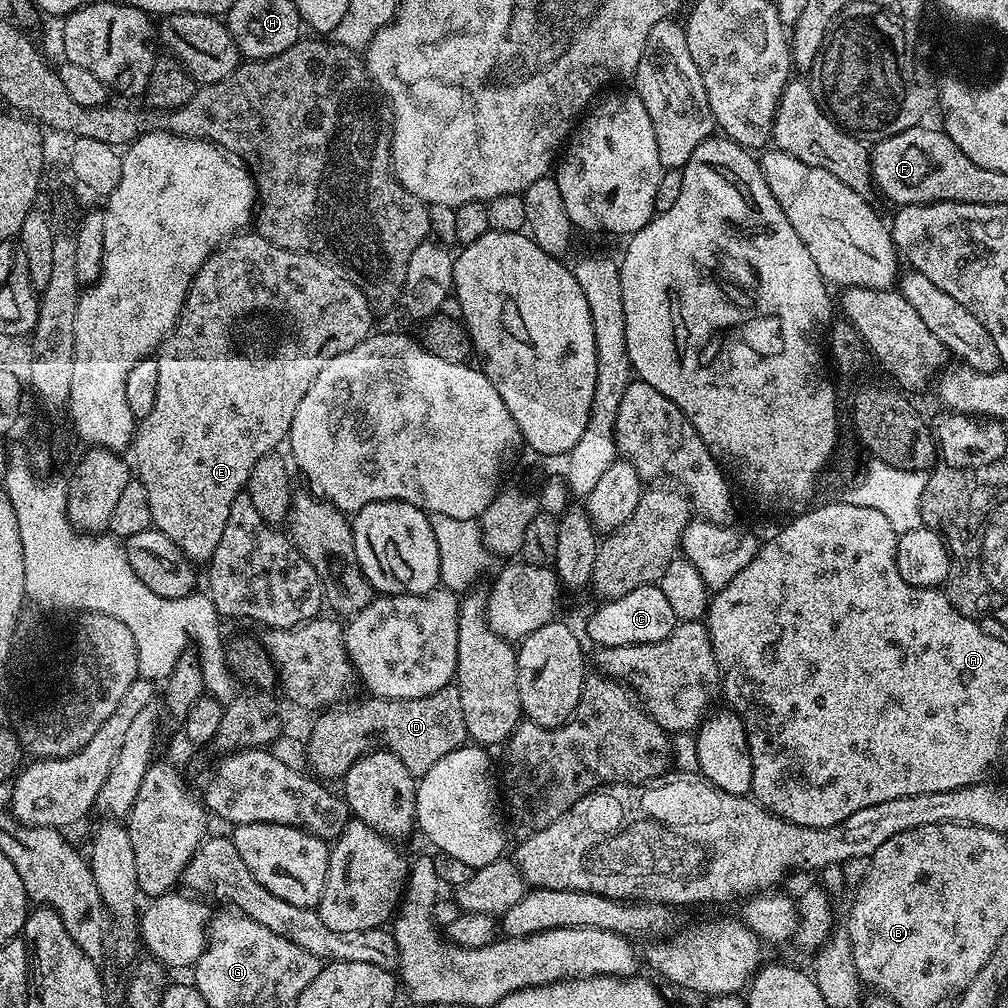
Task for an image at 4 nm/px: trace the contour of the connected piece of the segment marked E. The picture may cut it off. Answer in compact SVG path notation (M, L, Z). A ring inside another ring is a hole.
M245 230L227 240L212 253L212 257L198 270L198 274L192 279L192 285L184 305L180 311L180 317L176 320L176 326L168 333L164 343L158 349L155 360L158 364L157 394L154 397L154 406L150 414L136 425L132 437L130 452L136 455L134 460L134 472L146 486L146 494L150 497L150 514L152 515L152 527L157 528L182 554L193 562L207 562L212 559L214 550L218 550L218 542L222 538L222 530L226 530L226 518L230 518L230 506L234 506L234 498L238 498L248 486L250 470L254 470L254 462L258 458L273 455L276 448L288 439L288 431L294 422L294 410L298 410L298 402L310 390L310 382L318 378L318 373L330 358L338 358L338 354L346 354L346 350L354 350L358 342L362 342L373 331L372 328L373 305L368 303L366 294L350 282L350 278L334 264L313 256L310 252L295 252L286 250L282 246L274 246L266 238L257 236L255 231Z

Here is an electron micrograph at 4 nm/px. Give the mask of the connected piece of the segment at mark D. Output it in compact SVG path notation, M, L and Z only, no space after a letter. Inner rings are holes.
M449 686L440 690L435 690L432 696L420 698L406 698L405 700L389 700L367 698L361 704L350 704L345 706L332 706L321 711L320 716L312 724L312 729L306 735L308 768L321 781L333 782L343 778L350 766L358 762L362 756L370 750L383 750L392 752L410 770L413 776L419 778L425 776L434 766L434 762L446 758L454 750L465 747L468 740L466 730L466 718L462 718L462 702L458 698L458 690L455 686Z

